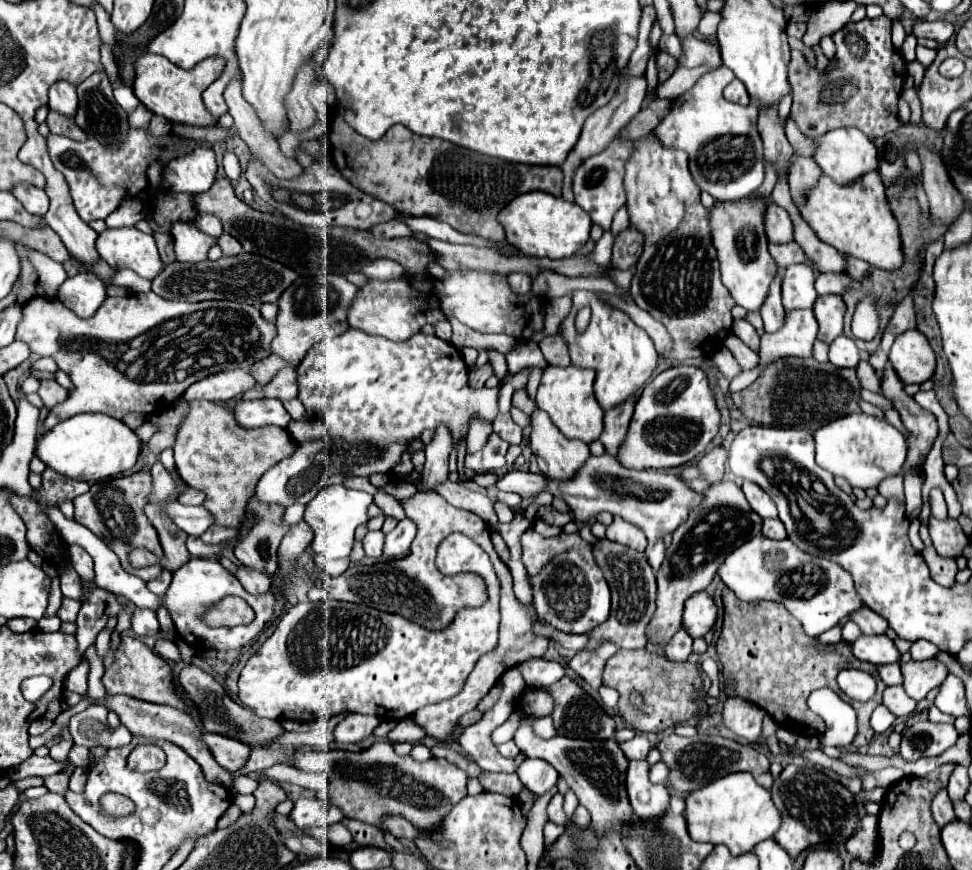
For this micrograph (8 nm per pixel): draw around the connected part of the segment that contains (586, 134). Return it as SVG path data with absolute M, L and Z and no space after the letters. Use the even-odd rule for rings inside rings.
M633 80L633 84L625 84L625 88L621 88L621 96L615 96L607 106L599 108L597 112L593 112L593 114L585 120L583 132L581 132L581 136L579 136L575 148L569 152L567 160L561 164L561 170L563 170L563 174L565 174L565 178L563 178L563 198L565 198L567 202L573 200L571 182L573 182L575 168L577 168L583 160L587 160L589 156L601 152L601 150L605 148L605 144L609 144L609 140L613 140L613 134L617 134L617 132L641 110L641 102L643 102L643 98L645 98L645 88L647 88L645 80Z

